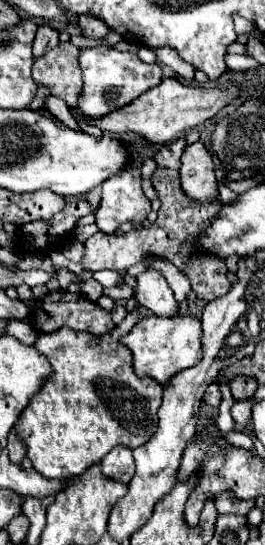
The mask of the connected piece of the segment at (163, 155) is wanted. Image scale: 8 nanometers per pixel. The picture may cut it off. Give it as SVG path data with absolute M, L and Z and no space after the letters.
M180 136L178 140L164 144L156 152L154 158L156 158L158 166L162 166L162 168L180 168L180 156L182 156L184 148L186 148L186 140Z

